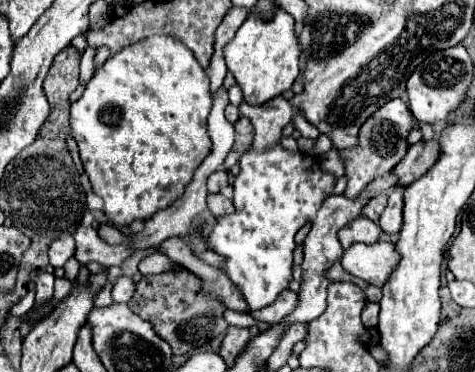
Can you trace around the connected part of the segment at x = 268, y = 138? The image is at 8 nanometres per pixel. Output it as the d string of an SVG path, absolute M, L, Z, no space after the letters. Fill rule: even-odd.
M277 98L269 100L269 104L261 104L261 108L249 108L245 102L241 102L239 112L249 116L255 128L255 142L251 148L263 150L265 146L273 146L281 140L281 130L295 114L299 114L299 108L291 106L285 98Z

